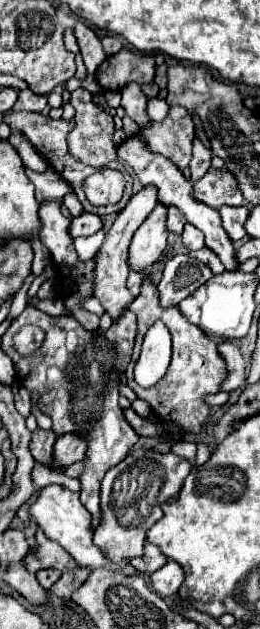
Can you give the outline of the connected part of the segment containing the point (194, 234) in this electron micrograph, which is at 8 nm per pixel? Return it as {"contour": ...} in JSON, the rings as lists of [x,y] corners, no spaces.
{"contour":[[[186,224],[186,226],[184,226],[182,240],[184,240],[184,246],[186,246],[188,250],[200,250],[200,248],[204,246],[204,236],[202,236],[202,232],[200,232],[196,226],[192,226],[192,224]]]}

